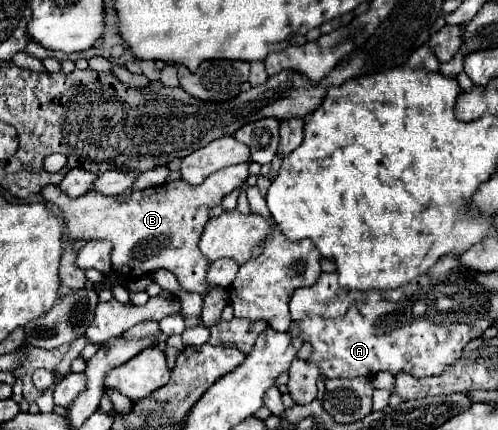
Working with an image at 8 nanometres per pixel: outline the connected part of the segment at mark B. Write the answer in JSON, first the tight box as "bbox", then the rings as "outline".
{"bbox":[42,164,248,296],"outline":[[[236,164],[236,166],[214,172],[200,186],[190,186],[186,180],[180,178],[180,180],[174,180],[174,182],[168,182],[162,186],[154,186],[154,188],[146,188],[146,190],[134,190],[128,200],[120,200],[118,196],[104,196],[100,192],[88,192],[84,196],[70,198],[68,194],[64,194],[60,190],[60,186],[54,186],[54,184],[46,186],[42,190],[42,196],[46,200],[54,202],[64,212],[70,238],[74,238],[74,240],[102,240],[102,238],[110,240],[112,242],[112,252],[110,252],[112,266],[116,270],[124,272],[128,278],[140,278],[140,276],[152,274],[158,268],[166,268],[176,276],[176,280],[182,288],[186,288],[188,292],[198,292],[198,294],[206,296],[212,290],[212,286],[206,282],[206,274],[208,274],[212,262],[206,260],[198,248],[200,234],[202,234],[202,230],[210,218],[210,210],[214,206],[218,206],[220,200],[228,192],[242,186],[246,182],[246,178],[248,178],[248,164]]]}

